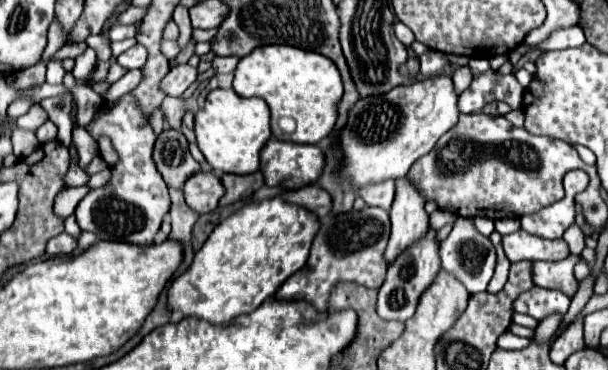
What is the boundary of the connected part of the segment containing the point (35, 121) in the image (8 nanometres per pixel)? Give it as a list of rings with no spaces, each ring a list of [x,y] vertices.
[[[32,105],[26,115],[16,119],[16,127],[28,129],[28,131],[36,131],[46,119],[48,119],[48,113],[40,105]]]

